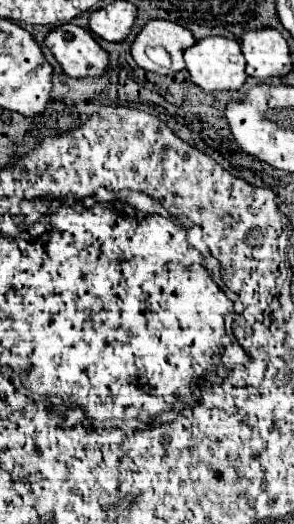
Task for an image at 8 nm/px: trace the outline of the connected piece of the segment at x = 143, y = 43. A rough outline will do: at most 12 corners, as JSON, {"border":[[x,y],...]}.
{"border":[[153,19],[131,55],[141,69],[171,75],[197,41],[173,21]]}

